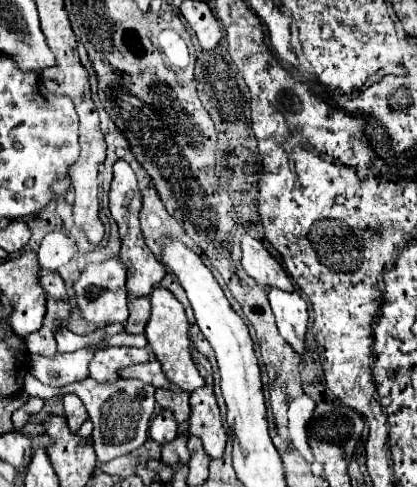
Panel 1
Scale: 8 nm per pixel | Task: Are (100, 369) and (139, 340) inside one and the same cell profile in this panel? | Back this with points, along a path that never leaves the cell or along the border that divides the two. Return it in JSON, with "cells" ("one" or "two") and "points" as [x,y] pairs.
{"cells":"two","points":[[107,346],[129,346],[140,348],[149,347]]}

